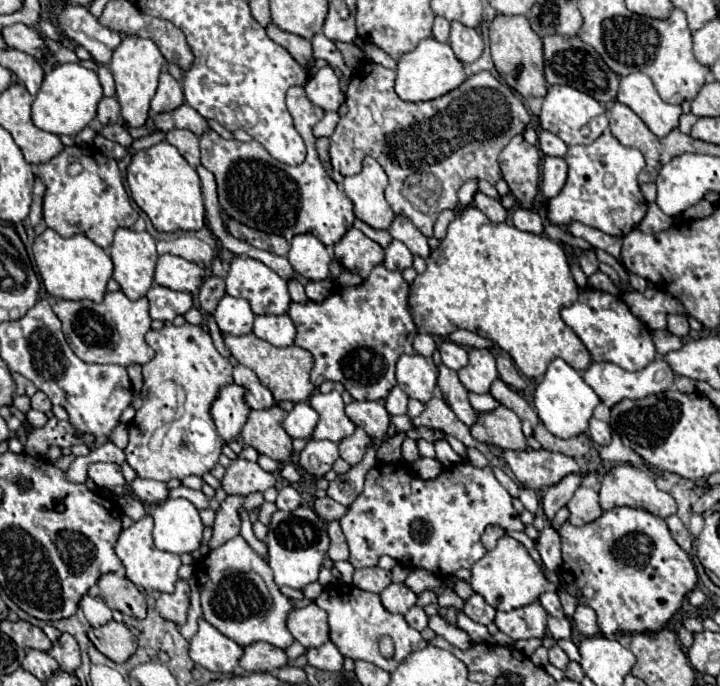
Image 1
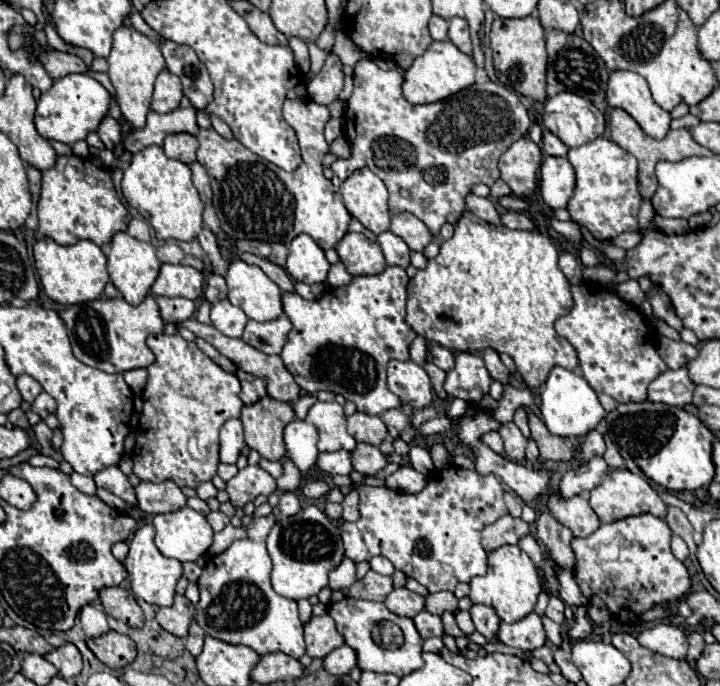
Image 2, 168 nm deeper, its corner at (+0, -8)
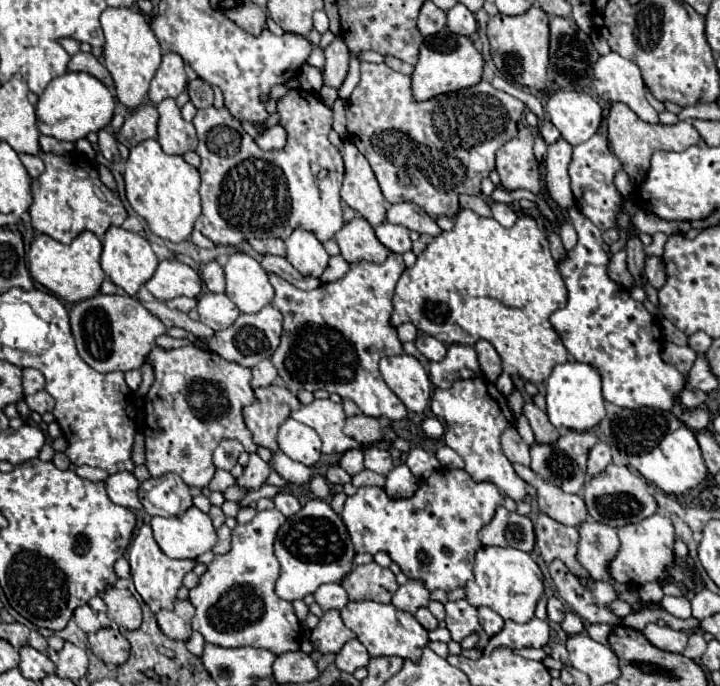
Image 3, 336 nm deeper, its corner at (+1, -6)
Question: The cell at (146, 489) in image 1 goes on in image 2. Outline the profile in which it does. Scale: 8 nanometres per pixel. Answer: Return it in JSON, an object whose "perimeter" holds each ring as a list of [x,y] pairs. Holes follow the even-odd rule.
{"perimeter":[[[172,480],[156,482],[140,482],[136,486],[138,506],[146,514],[164,514],[174,512],[186,506],[186,496]]]}

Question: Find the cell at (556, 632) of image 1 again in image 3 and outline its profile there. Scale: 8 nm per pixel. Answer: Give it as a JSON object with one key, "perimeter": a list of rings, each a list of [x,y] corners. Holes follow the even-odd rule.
{"perimeter":[[[589,624],[587,634],[589,634],[593,640],[597,640],[597,642],[607,644],[607,638],[609,638],[611,630],[615,630],[615,628],[617,628],[615,624]]]}

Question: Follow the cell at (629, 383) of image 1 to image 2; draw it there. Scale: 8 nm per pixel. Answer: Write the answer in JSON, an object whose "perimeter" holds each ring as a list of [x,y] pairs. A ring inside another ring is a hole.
{"perimeter":[[[666,370],[648,386],[648,400],[668,406],[686,406],[692,402],[696,384],[690,380],[688,370]]]}

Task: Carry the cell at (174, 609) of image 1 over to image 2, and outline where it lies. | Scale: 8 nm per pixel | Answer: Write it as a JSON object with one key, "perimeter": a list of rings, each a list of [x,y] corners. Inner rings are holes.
{"perimeter":[[[176,596],[170,608],[160,608],[156,612],[156,620],[166,632],[178,638],[186,638],[188,626],[194,620],[194,604],[186,596]]]}

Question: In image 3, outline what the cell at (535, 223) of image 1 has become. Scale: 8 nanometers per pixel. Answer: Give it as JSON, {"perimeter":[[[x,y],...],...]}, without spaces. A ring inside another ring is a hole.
{"perimeter":[[[489,202],[489,206],[491,206],[491,212],[493,212],[493,218],[501,224],[501,226],[505,226],[505,228],[509,228],[509,226],[513,226],[515,222],[517,222],[517,214],[511,210],[511,206],[507,206],[507,204],[499,204],[499,202]]]}

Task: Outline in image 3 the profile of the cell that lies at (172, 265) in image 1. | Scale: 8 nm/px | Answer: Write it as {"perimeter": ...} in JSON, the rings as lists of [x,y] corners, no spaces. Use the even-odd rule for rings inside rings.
{"perimeter":[[[175,260],[159,262],[153,278],[145,286],[161,302],[167,302],[177,296],[197,298],[203,290],[199,274],[191,266]]]}

